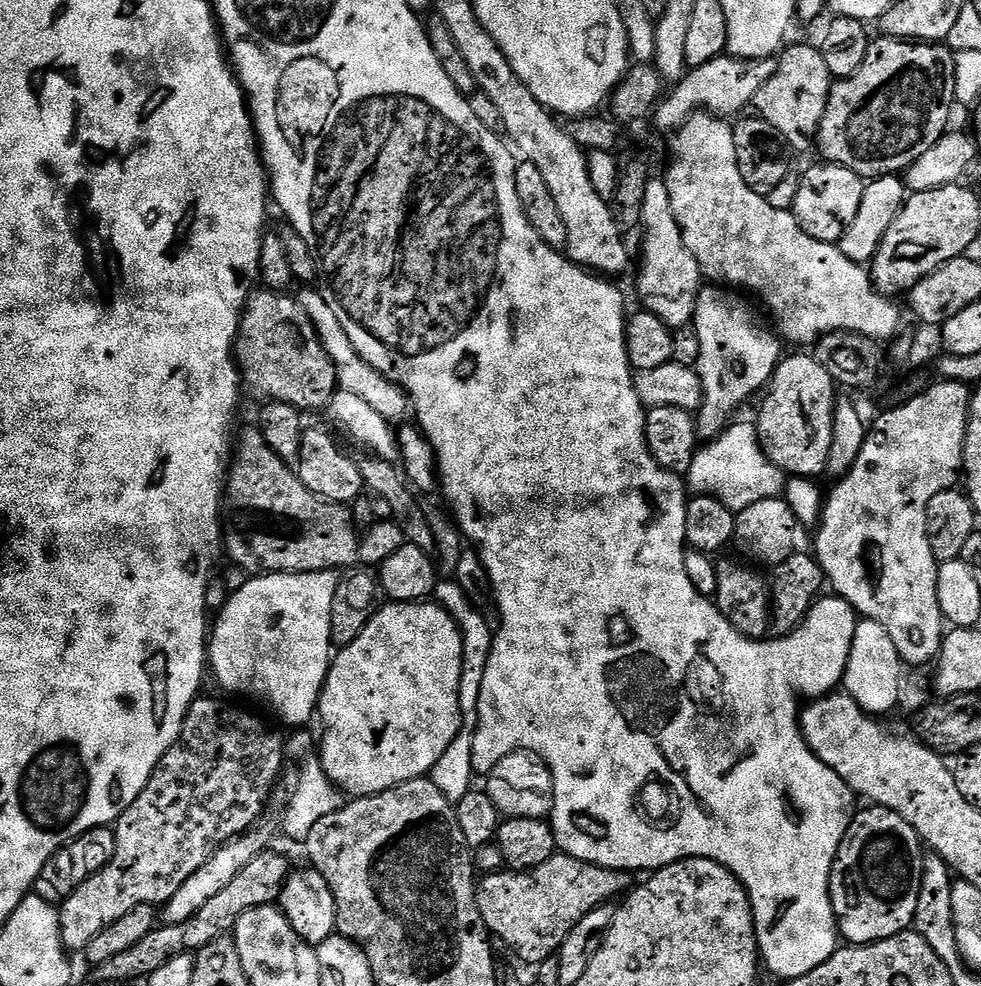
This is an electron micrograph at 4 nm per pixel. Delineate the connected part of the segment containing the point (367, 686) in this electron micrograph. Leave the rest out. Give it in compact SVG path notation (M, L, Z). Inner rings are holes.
M388 602L376 613L376 617L362 630L362 634L348 648L335 653L328 669L328 680L320 695L318 705L319 719L324 719L324 740L319 745L320 764L325 775L342 793L349 797L373 796L379 792L390 790L394 786L404 784L408 780L418 780L429 775L432 767L442 758L447 747L454 742L460 732L461 714L459 706L459 683L462 679L463 638L454 618L446 609L435 602L417 602L414 604L398 604Z

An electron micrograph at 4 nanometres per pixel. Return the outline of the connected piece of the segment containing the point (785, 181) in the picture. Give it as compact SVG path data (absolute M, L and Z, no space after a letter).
M755 114L748 115L732 124L734 154L738 158L738 170L742 174L742 182L746 182L746 186L750 186L750 190L754 190L759 196L765 197L770 206L774 206L774 210L789 210L800 185L799 175L788 176L788 171L792 168L791 158L793 159L790 149L778 134L778 130L770 126L770 122L760 119Z

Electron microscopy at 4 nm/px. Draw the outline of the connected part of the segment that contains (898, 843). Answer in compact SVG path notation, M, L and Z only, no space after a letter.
M868 806L865 812L857 811L851 817L848 825L848 834L840 844L840 849L836 852L836 860L832 863L832 876L828 879L828 892L832 895L832 913L836 915L836 926L841 937L844 936L849 945L853 944L873 944L879 940L890 938L899 932L906 932L912 928L912 919L918 910L918 894L920 893L920 883L922 882L922 870L924 869L924 858L926 855L925 845L920 839L920 835L914 830L914 826L907 824L905 820L896 812L891 812L888 808L879 806Z

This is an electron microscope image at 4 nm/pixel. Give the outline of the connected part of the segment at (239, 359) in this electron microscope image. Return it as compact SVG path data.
M256 290L249 295L248 305L240 317L240 335L236 338L234 359L240 370L243 391L247 395L249 392L259 402L289 404L299 408L301 413L309 414L319 408L327 409L338 390L334 362L330 362L330 354L326 354L310 318L302 310L299 299L292 294Z

